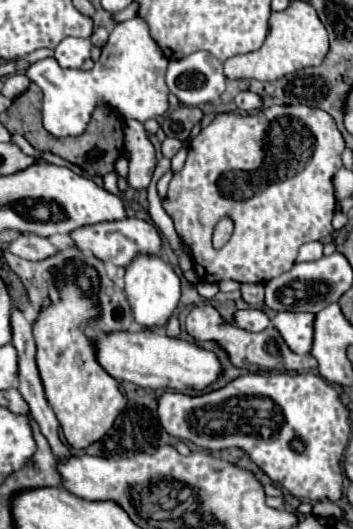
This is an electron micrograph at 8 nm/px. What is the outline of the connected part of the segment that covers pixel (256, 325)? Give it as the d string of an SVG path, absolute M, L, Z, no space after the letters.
M247 307L247 309L235 311L235 323L245 331L263 331L271 321L263 311Z

